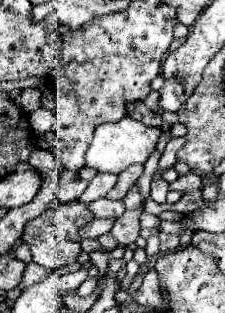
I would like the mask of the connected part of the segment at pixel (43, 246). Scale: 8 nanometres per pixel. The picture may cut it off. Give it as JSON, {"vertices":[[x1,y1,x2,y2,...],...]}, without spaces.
{"vertices":[[77,200,67,202,67,204,53,202,53,206,43,216,39,216,39,220,31,220,31,224,27,224,21,240,31,246,33,262,37,262,49,270,67,268,77,262,77,258,81,254,81,236,79,236,79,226,77,226,75,218,85,218,85,224,93,220,91,212,87,210,87,204,79,204]]}

